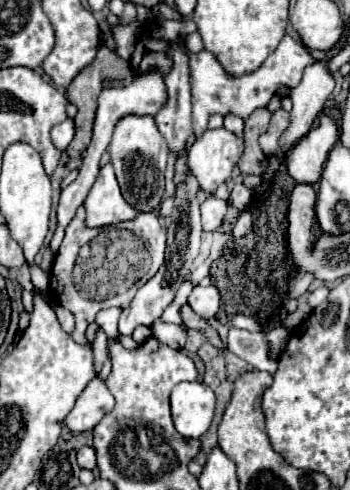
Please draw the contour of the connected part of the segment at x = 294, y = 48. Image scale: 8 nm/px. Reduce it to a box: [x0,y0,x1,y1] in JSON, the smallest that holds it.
[185,34,315,138]

